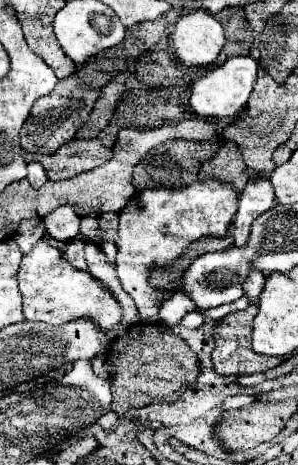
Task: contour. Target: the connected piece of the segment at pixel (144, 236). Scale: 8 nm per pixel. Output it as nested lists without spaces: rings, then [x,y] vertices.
[[[214,176],[196,180],[184,188],[144,188],[136,192],[120,210],[118,224],[118,256],[116,270],[124,290],[134,298],[142,322],[156,322],[160,310],[160,296],[146,282],[152,266],[166,266],[184,252],[188,242],[202,236],[224,238],[240,204],[240,192],[230,182],[220,182]]]

